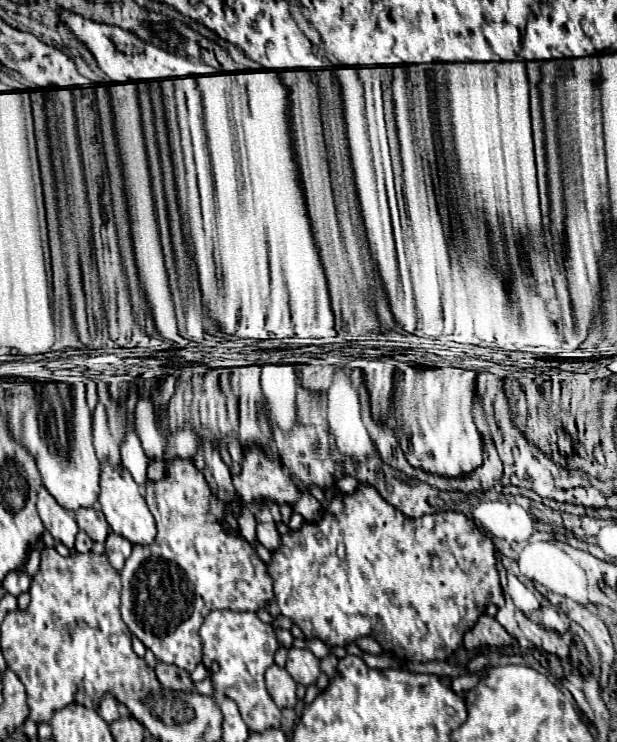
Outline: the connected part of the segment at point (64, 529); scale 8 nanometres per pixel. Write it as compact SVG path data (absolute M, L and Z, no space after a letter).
M46 488L38 490L38 502L36 502L40 520L44 528L54 536L54 540L62 542L66 548L74 548L74 538L78 532L74 514L66 508L62 508Z

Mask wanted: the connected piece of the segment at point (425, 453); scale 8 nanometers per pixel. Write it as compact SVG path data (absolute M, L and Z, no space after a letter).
M404 364L396 368L394 374L394 406L398 422L406 416L412 438L406 440L402 430L396 430L398 442L404 450L408 462L420 470L428 470L428 474L444 474L444 478L464 478L464 474L472 474L476 466L482 462L482 446L480 446L480 432L474 424L472 416L472 400L476 394L476 372L462 370L462 368L420 368L412 364Z

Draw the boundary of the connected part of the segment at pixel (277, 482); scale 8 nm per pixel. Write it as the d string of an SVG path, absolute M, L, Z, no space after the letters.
M260 446L246 450L242 460L242 472L232 477L240 500L250 504L252 500L272 500L276 504L294 504L300 498L300 490L288 476L280 462L270 460Z

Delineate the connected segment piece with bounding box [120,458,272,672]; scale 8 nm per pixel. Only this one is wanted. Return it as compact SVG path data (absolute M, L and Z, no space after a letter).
M174 458L168 462L164 478L146 484L144 498L156 520L158 534L152 544L136 544L120 572L122 620L128 630L154 652L156 660L192 672L202 660L198 630L204 624L204 618L212 610L260 610L272 598L272 580L266 572L266 564L260 562L254 548L240 534L228 534L228 530L216 522L216 518L224 514L224 506L212 498L212 490L208 490L204 474L192 466L192 460Z

